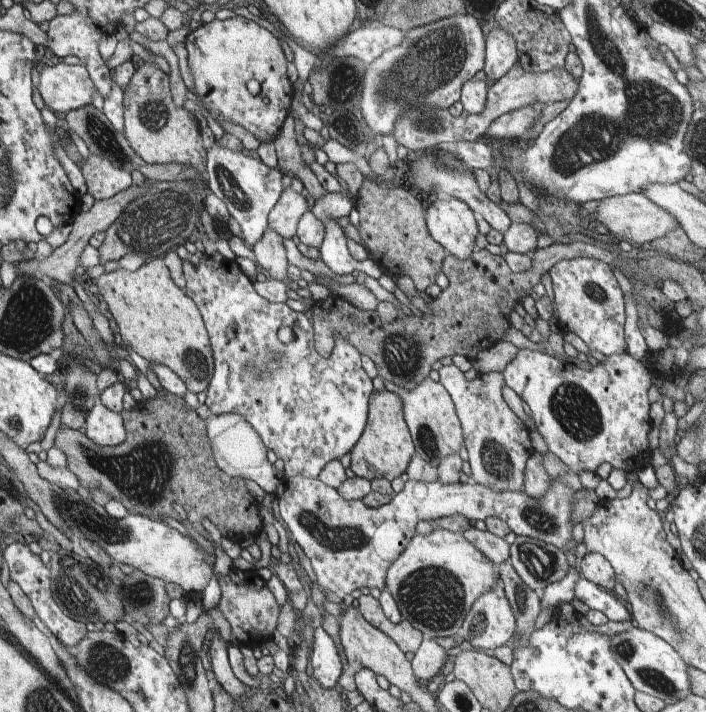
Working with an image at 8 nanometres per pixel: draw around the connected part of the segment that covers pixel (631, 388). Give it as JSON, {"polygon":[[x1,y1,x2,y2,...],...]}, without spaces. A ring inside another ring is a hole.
{"polygon":[[522,348,518,350,515,358,513,358,507,365,502,376,506,380,506,384,529,406,531,416,536,425,537,434,545,442,546,448,557,459,559,459,565,466,568,466,572,472,590,472,596,473,596,468,602,462,608,462,613,467,624,470,625,472,637,472,642,466,647,466,652,462,652,452,648,442,648,434,652,428,650,419,650,400,648,400,648,390,650,390,653,382,650,378,650,373,647,366,642,361,632,358,629,353,614,354,614,356,607,357,602,360,600,364,592,366,592,368,577,368,570,362,560,362,556,357,548,354,538,352,537,350,530,350]]}

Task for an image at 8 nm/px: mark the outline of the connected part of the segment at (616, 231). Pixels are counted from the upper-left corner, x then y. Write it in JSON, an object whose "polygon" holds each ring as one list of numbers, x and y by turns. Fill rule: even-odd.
{"polygon":[[642,193,604,198,600,200,593,214,596,216,597,222,606,226,610,234,616,236,616,239,618,238,618,242,627,241,632,246,647,247,652,240,662,238,664,234,668,234,680,226,678,220,670,212,666,212,664,208,650,202]]}

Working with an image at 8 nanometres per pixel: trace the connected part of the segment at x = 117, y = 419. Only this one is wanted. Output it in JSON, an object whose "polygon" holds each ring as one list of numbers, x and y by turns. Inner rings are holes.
{"polygon":[[100,402,90,408,90,413,86,414,86,438,94,442,96,446,117,446,126,441,125,422,120,413,108,410]]}

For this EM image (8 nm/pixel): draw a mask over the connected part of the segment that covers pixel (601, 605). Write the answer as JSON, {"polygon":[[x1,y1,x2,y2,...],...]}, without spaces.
{"polygon":[[578,578,574,586,574,598,578,598,590,609,602,612,609,621,632,621,628,606,622,604,613,591,598,587,586,578]]}

